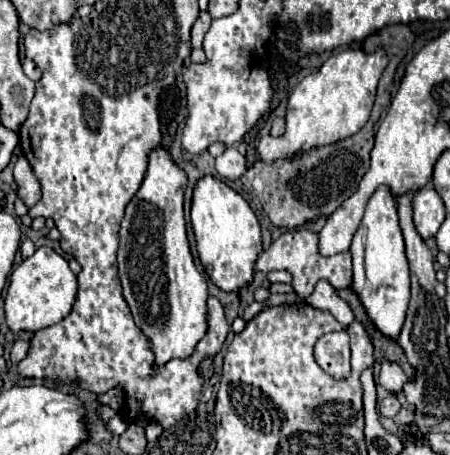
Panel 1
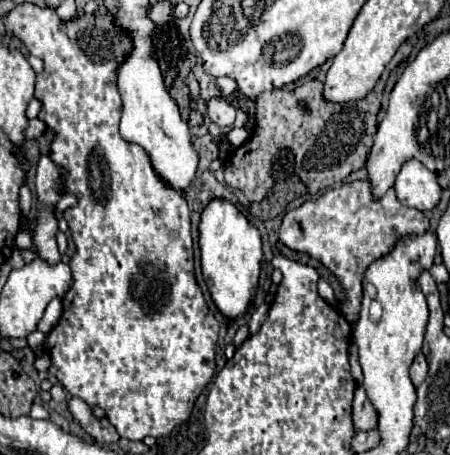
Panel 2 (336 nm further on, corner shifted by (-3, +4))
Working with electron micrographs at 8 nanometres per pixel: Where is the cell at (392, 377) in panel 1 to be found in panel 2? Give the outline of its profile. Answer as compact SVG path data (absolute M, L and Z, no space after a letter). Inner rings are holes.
M420 352L420 354L416 356L416 360L414 360L414 364L410 366L410 378L412 378L412 384L414 384L414 386L420 386L420 384L424 382L426 374L428 374L428 362L426 362L424 354Z

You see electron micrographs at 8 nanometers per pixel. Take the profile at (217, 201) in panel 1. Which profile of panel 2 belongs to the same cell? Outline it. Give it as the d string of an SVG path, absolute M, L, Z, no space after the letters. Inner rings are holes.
M212 200L200 220L200 252L202 276L212 296L212 302L228 320L244 318L258 288L262 264L260 232L226 200Z

